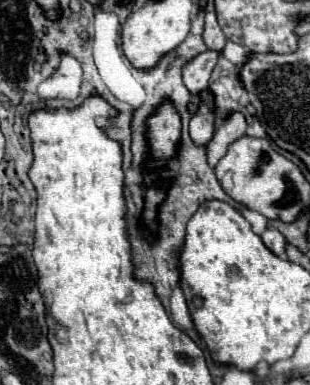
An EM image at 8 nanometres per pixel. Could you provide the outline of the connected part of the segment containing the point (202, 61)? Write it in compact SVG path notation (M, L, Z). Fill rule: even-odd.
M204 51L204 53L198 53L194 59L190 59L190 61L182 67L184 85L186 85L194 95L208 87L208 79L210 79L210 73L212 73L216 61L218 61L218 53L214 53L214 51Z

